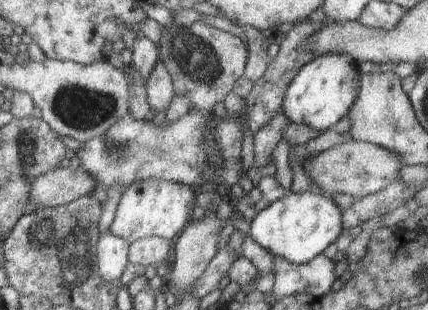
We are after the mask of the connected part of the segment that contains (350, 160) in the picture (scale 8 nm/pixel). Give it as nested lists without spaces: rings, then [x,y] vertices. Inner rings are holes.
[[[357,140],[336,145],[309,160],[311,167],[305,172],[312,180],[313,188],[317,185],[327,195],[345,193],[355,199],[380,192],[389,184],[401,180],[399,169],[404,165],[404,161],[397,152]]]

